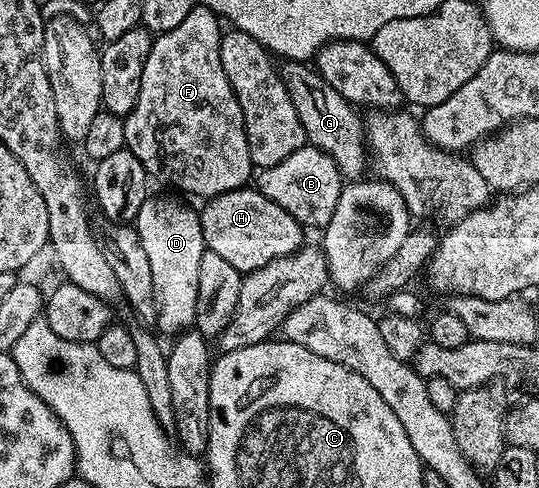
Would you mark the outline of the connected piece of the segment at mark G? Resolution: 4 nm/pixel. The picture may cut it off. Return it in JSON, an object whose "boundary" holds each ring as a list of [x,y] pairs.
{"boundary":[[[285,61],[279,72],[281,82],[287,87],[287,95],[291,95],[291,103],[295,103],[295,115],[299,115],[299,123],[303,123],[306,142],[323,150],[337,165],[342,178],[364,178],[367,146],[362,114],[347,99],[343,99],[343,95],[339,95],[331,83],[322,79],[312,64]]]}

